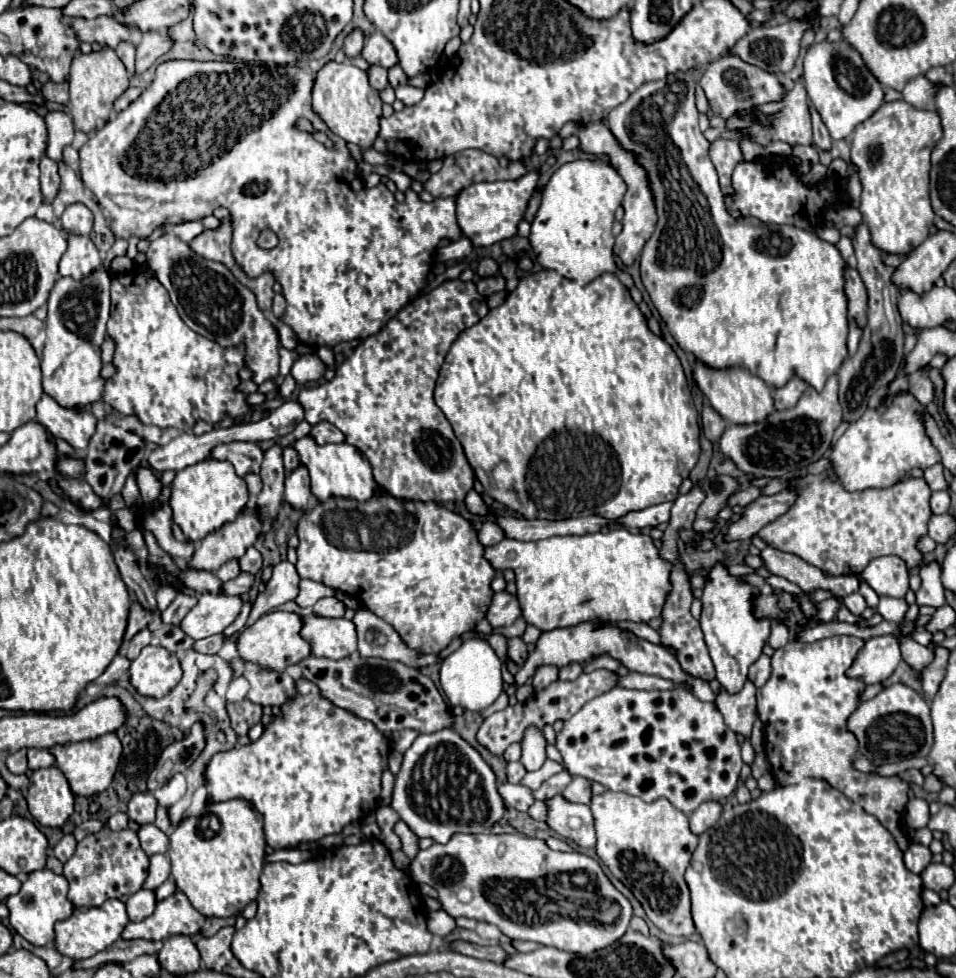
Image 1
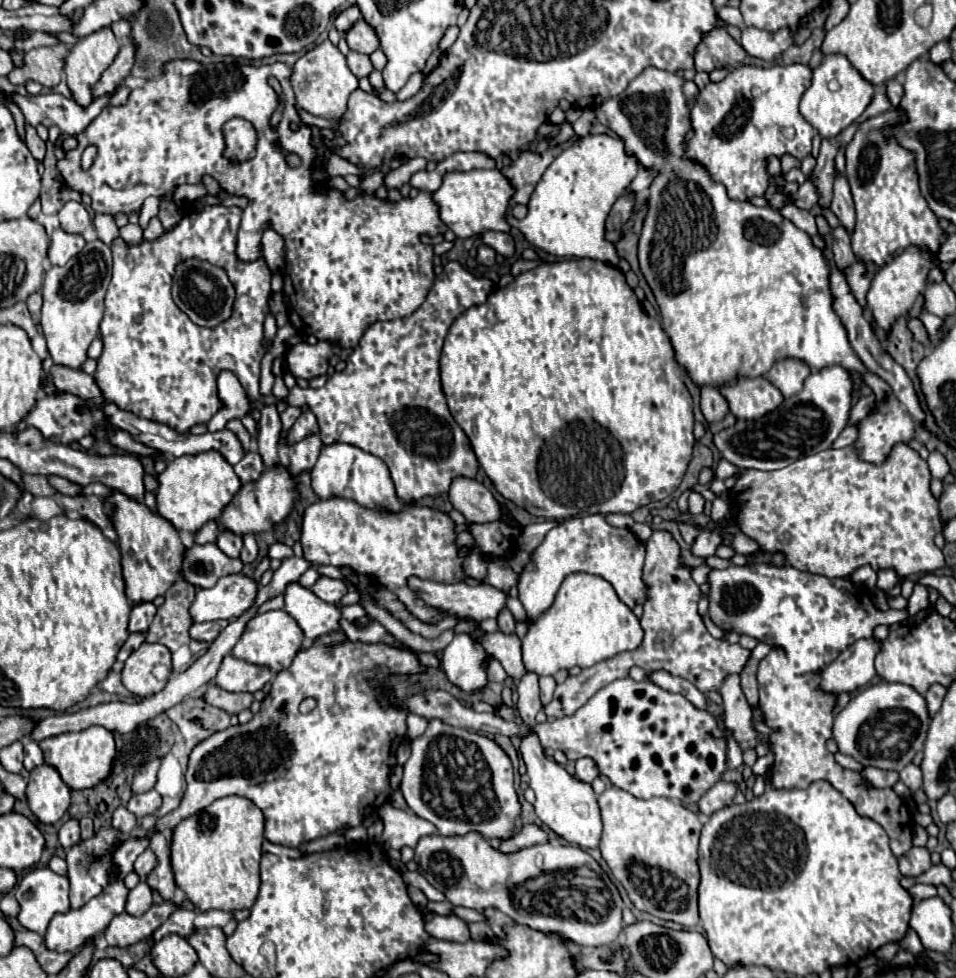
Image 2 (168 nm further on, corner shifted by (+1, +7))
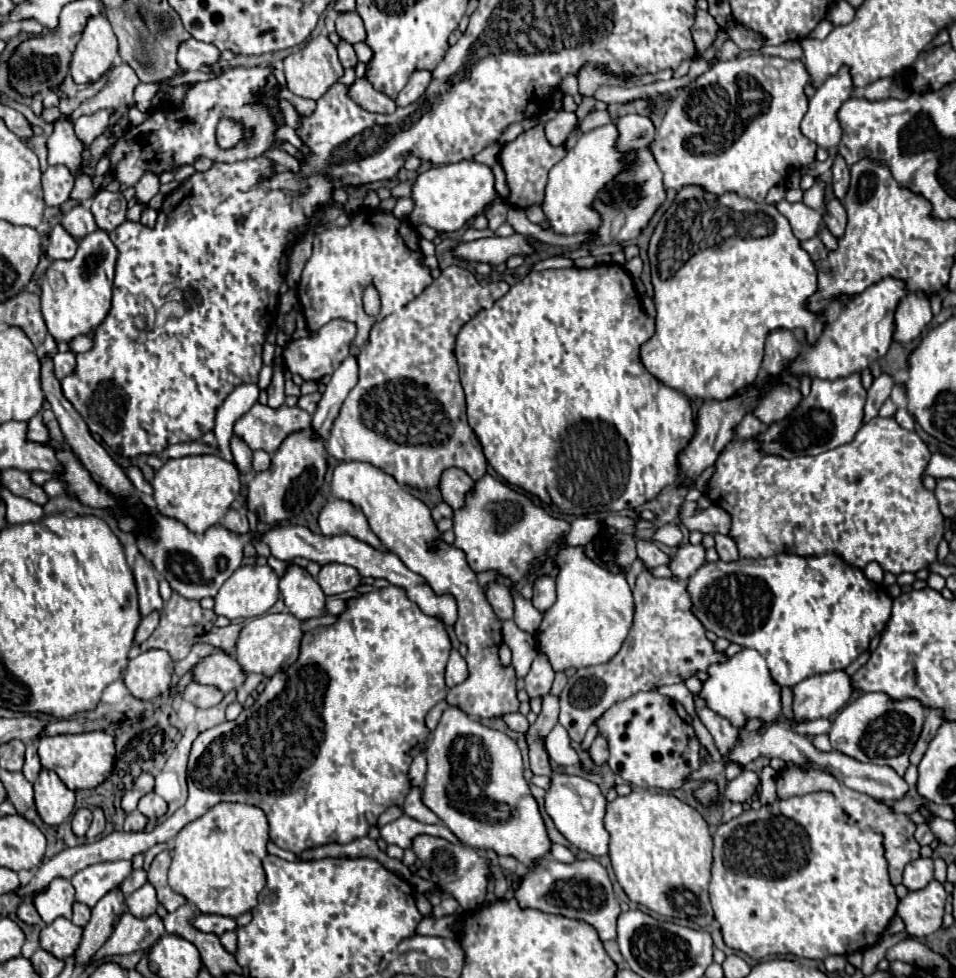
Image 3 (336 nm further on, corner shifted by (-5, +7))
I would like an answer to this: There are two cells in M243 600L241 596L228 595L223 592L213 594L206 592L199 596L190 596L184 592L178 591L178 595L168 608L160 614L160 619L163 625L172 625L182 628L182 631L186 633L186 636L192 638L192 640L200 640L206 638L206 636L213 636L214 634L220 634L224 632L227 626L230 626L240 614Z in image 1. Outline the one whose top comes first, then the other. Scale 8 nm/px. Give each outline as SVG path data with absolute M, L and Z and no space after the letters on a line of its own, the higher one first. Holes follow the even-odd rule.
M178 591L176 598L174 598L168 608L160 614L163 625L180 627L186 614L196 606L196 603L198 602L197 597L197 595L190 596L184 592Z
M206 592L197 599L196 606L186 614L179 627L194 641L224 632L236 620L243 604L241 596L223 592Z

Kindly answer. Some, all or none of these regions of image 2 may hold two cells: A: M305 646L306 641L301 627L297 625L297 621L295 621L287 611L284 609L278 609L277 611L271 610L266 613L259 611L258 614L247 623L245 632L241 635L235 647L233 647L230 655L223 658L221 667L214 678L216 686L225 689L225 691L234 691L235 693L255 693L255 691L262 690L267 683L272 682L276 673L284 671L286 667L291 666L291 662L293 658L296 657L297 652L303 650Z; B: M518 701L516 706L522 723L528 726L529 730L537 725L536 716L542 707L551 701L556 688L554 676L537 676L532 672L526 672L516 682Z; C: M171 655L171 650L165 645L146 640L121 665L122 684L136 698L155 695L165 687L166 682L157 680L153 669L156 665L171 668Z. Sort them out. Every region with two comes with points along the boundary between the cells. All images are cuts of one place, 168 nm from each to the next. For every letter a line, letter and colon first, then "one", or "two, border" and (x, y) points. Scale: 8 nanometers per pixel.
A: two, border (230, 654), (248, 662), (267, 666), (275, 673)
B: two, border (539, 676), (537, 680), (539, 700), (543, 705)
C: one

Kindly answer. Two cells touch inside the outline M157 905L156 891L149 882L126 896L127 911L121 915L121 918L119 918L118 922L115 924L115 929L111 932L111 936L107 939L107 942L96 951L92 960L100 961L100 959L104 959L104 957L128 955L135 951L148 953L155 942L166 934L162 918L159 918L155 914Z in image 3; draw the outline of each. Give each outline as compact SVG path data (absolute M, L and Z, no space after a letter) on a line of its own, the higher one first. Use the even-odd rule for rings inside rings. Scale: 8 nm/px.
M149 882L126 896L127 911L137 918L147 918L154 915L157 905L156 891Z
M126 911L115 924L107 942L96 951L92 960L100 961L104 957L128 955L135 951L148 953L155 942L165 934L163 920L156 914L137 918Z

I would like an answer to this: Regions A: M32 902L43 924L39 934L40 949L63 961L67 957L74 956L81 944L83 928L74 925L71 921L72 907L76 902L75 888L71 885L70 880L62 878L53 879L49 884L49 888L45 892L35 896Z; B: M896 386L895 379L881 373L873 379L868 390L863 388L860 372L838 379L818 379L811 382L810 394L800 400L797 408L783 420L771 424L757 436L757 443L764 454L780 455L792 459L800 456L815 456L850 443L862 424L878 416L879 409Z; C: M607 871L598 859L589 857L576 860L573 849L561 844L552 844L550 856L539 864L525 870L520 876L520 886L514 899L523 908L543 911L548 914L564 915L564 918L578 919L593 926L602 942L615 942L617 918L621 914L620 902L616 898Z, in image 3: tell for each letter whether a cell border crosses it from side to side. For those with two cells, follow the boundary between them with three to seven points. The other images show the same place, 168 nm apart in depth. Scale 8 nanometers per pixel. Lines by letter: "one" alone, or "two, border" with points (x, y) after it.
A: two, border (70, 920), (64, 916), (59, 916), (43, 925)
B: two, border (866, 390), (862, 418), (864, 422)
C: two, border (550, 856), (561, 862), (569, 863), (575, 861)

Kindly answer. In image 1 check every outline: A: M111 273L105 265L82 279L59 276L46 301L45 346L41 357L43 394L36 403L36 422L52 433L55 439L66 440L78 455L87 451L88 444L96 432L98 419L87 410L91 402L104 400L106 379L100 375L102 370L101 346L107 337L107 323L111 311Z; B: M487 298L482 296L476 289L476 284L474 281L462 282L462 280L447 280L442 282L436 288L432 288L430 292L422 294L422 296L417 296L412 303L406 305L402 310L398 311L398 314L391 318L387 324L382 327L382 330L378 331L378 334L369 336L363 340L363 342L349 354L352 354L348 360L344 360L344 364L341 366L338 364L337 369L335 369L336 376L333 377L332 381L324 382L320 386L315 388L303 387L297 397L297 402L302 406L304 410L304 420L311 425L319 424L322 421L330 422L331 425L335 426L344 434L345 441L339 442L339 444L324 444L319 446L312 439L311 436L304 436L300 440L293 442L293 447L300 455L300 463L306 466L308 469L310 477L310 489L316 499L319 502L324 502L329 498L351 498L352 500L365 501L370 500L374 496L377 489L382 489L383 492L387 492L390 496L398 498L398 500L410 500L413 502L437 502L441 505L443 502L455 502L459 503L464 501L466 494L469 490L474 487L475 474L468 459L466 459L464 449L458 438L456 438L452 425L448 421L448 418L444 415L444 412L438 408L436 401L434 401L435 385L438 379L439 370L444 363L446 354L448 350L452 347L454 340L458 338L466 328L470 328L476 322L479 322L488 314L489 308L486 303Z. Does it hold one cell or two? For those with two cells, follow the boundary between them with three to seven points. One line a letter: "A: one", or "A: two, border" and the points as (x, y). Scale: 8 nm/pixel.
A: two, border (43, 393), (48, 393), (66, 407), (76, 405), (84, 405), (86, 407)
B: two, border (345, 440), (347, 443), (351, 443), (366, 458), (371, 466), (373, 478), (378, 487)

